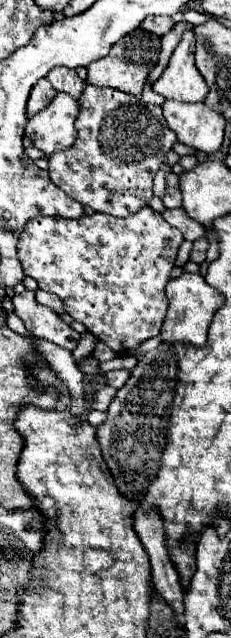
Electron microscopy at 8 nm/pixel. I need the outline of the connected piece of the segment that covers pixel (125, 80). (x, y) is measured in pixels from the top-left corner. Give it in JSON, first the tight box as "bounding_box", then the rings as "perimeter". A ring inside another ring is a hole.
{"bounding_box":[87,29,161,97],"perimeter":[[[135,29],[133,33],[125,35],[121,41],[117,41],[111,47],[111,53],[99,61],[93,61],[87,71],[87,83],[93,85],[103,85],[103,87],[113,87],[113,89],[121,89],[125,93],[131,93],[135,97],[141,97],[143,85],[147,81],[147,73],[157,65],[159,61],[159,49],[161,49],[161,37],[153,35],[145,29]]]}

